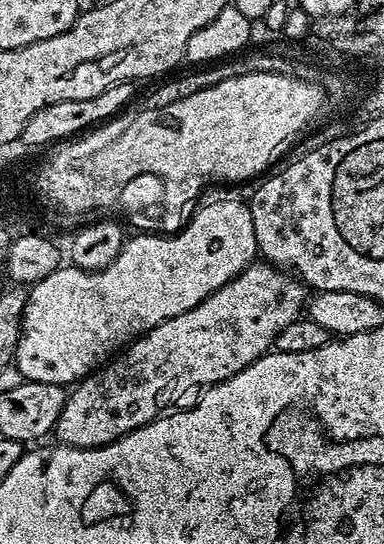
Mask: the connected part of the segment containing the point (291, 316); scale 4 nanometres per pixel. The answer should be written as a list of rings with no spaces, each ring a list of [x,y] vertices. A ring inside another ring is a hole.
[[[252,263],[242,269],[229,284],[197,303],[197,307],[181,315],[173,315],[173,319],[165,319],[165,323],[146,330],[118,356],[78,382],[67,394],[64,410],[53,430],[54,436],[59,436],[62,444],[78,449],[100,449],[132,433],[137,427],[145,427],[155,418],[164,416],[174,406],[171,404],[181,400],[190,389],[198,390],[221,383],[237,375],[237,371],[245,371],[245,367],[249,367],[249,363],[258,357],[264,357],[274,346],[277,335],[281,335],[281,331],[285,331],[285,327],[294,321],[300,320],[309,300],[309,289],[288,270],[270,263],[259,264]]]

